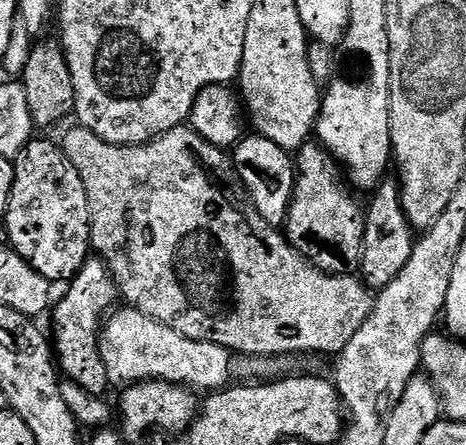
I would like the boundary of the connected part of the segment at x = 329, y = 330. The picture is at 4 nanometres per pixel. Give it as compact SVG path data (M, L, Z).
M82 126L74 127L64 134L61 147L69 162L73 162L73 166L81 174L81 182L85 182L85 194L89 198L91 211L91 246L105 261L115 279L116 289L127 299L124 301L130 307L141 310L141 314L149 314L149 318L177 330L177 334L185 338L216 344L242 357L284 358L283 356L291 356L294 352L324 352L325 355L334 357L343 352L353 339L353 334L357 334L357 330L365 326L365 318L369 318L373 303L372 289L358 275L330 276L328 272L322 272L290 244L276 225L265 222L265 218L261 218L257 206L251 201L247 187L239 181L234 159L222 147L210 144L190 126L174 128L144 144L114 144L107 142L93 130Z

